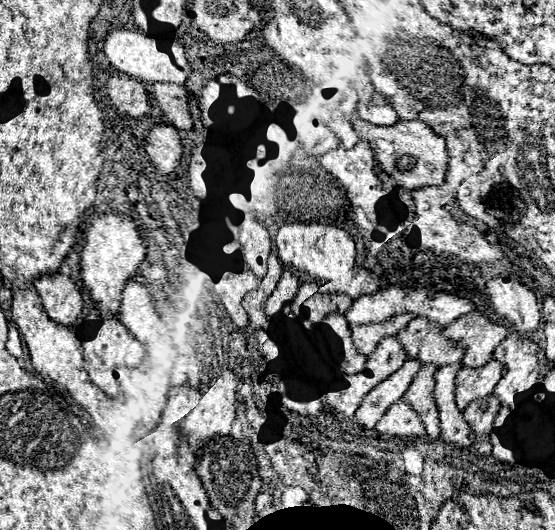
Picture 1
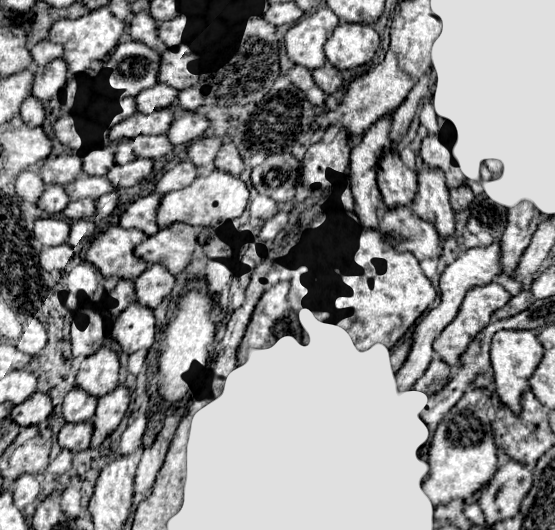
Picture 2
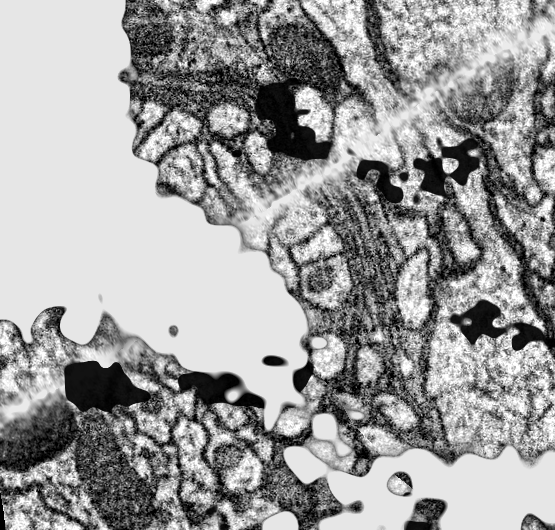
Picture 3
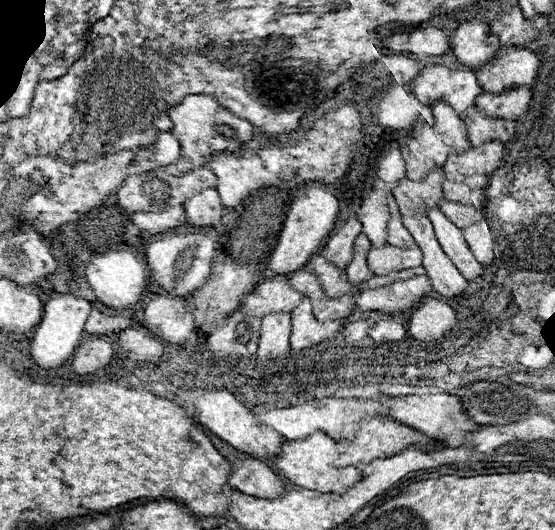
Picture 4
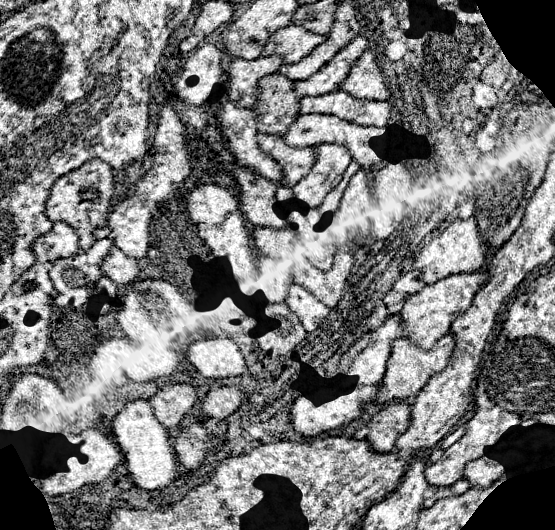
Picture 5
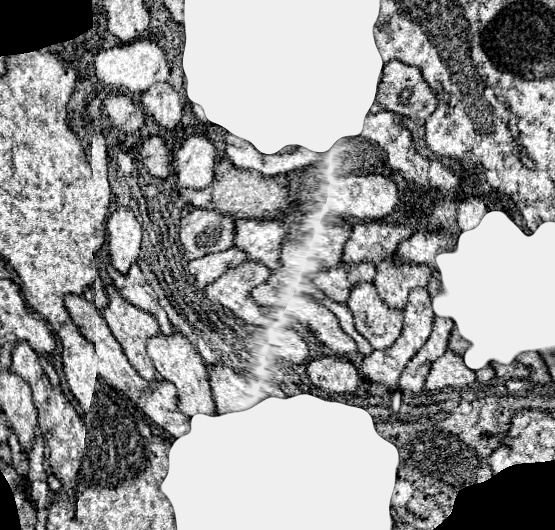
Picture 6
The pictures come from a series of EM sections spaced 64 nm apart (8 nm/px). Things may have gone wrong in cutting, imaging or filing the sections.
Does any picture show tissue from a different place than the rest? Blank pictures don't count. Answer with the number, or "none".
2

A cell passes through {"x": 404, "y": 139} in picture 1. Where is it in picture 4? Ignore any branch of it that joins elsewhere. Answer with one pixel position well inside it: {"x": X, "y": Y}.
{"x": 204, "y": 126}

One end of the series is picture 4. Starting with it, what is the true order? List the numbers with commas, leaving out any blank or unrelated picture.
4, 1, 5, 6, 3

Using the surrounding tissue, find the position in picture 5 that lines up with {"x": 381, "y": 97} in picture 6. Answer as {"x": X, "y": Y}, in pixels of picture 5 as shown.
{"x": 87, "y": 215}

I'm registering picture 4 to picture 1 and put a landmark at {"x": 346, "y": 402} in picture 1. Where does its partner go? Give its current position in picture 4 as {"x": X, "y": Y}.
{"x": 449, "y": 277}

